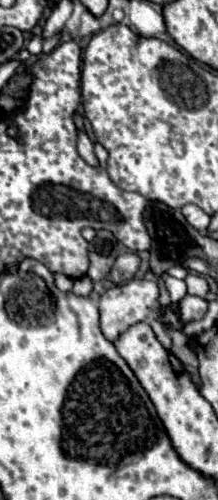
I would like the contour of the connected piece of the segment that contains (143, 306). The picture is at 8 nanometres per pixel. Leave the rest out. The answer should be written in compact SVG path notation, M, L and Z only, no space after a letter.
M131 279L115 285L101 295L101 331L109 341L115 341L127 327L145 321L159 303L157 281Z

